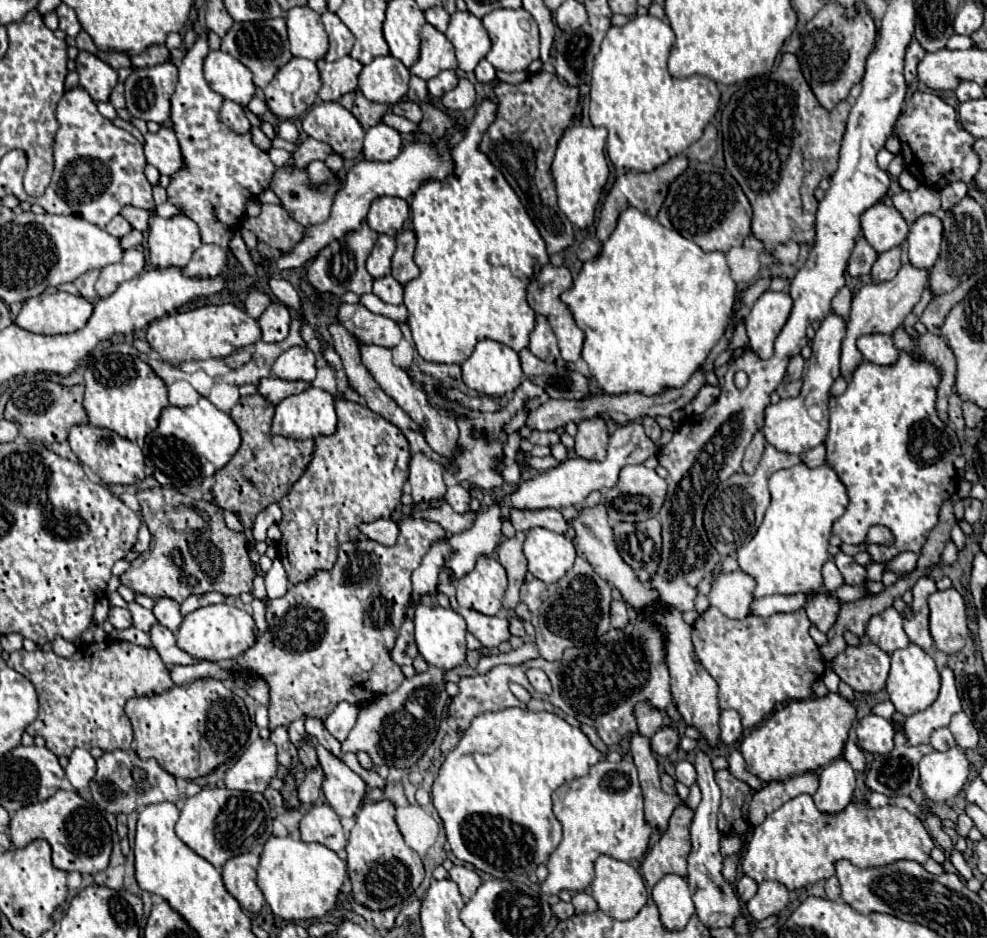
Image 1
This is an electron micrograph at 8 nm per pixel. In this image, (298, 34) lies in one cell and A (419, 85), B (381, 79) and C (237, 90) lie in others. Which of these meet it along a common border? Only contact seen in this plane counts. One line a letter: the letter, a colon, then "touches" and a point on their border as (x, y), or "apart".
A: apart
B: apart
C: apart

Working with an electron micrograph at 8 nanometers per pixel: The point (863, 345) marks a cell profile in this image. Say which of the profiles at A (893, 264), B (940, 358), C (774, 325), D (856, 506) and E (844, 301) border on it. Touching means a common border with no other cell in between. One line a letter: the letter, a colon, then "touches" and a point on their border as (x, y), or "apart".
A: apart
B: touches (895, 342)
C: apart
D: touches (881, 364)
E: apart

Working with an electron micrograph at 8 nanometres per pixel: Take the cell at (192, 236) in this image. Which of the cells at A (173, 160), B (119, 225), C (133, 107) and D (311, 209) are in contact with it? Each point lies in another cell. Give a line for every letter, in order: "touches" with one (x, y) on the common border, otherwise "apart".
A: apart
B: apart
C: apart
D: apart

